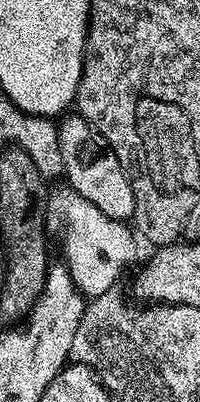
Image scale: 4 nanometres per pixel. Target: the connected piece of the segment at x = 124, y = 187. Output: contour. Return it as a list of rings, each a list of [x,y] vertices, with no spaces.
[[[78,114],[64,115],[58,121],[58,126],[63,176],[71,191],[81,194],[85,202],[93,202],[93,206],[97,206],[101,214],[114,220],[130,221],[135,214],[135,195],[131,179],[127,177],[117,154],[113,154],[113,150],[107,147],[102,134],[96,132],[85,117]]]

